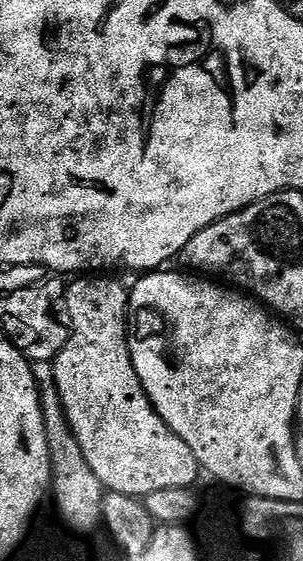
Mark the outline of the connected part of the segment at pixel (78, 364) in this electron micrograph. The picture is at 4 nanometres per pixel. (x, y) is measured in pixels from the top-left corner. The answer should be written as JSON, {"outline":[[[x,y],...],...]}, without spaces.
{"outline":[[[85,274],[74,279],[77,281],[68,285],[63,300],[63,308],[69,311],[69,340],[56,360],[52,361],[52,366],[65,417],[79,442],[79,450],[83,450],[87,466],[101,483],[102,489],[130,498],[144,498],[159,490],[192,489],[199,473],[197,459],[195,454],[191,454],[191,446],[187,446],[187,442],[183,442],[183,438],[179,438],[179,434],[175,434],[167,422],[159,418],[139,382],[139,374],[135,374],[129,353],[130,289],[109,276],[112,275]]]}

